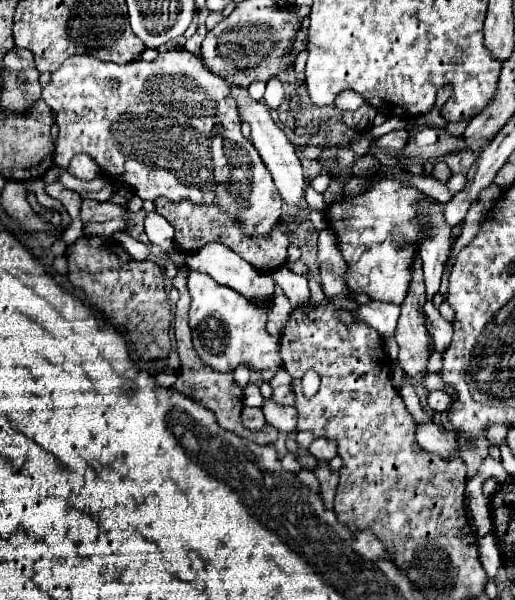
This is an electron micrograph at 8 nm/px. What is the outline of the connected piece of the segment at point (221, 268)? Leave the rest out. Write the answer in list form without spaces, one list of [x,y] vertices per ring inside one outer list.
[[[207,244],[205,248],[197,250],[197,252],[187,252],[185,256],[185,262],[191,270],[197,270],[197,272],[205,272],[209,274],[217,284],[223,284],[227,288],[233,288],[235,292],[239,292],[241,296],[245,296],[247,300],[251,302],[267,302],[269,298],[273,298],[273,288],[275,288],[275,282],[269,274],[263,274],[263,272],[257,272],[251,264],[247,264],[241,256],[237,256],[233,250],[221,246],[221,244]]]

